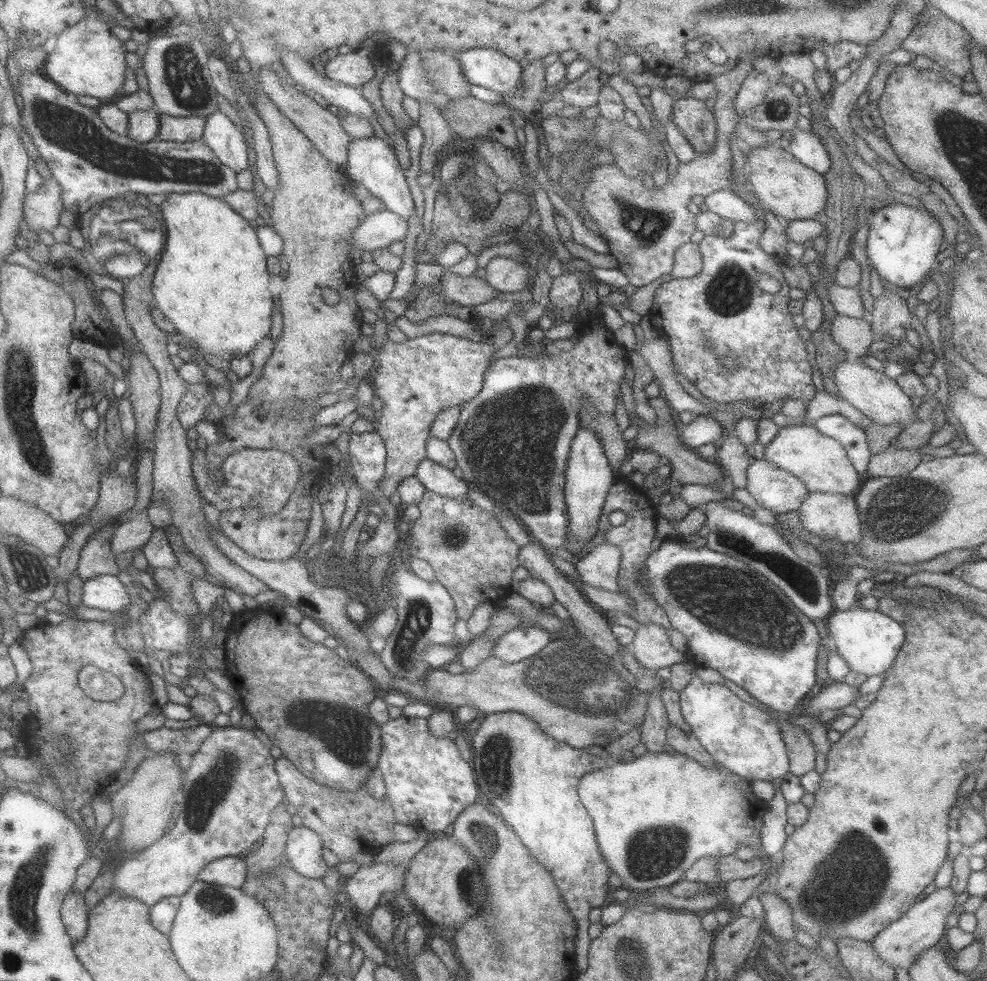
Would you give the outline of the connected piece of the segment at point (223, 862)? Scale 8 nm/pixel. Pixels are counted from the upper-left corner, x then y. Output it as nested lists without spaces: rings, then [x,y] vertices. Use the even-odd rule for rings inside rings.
[[[245,856],[213,860],[199,872],[198,881],[241,889],[247,881]]]

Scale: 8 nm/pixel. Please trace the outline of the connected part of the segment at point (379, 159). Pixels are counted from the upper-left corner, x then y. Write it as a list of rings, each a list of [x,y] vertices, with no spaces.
[[[374,134],[372,138],[352,139],[348,146],[348,161],[343,169],[352,181],[362,184],[373,196],[384,202],[387,210],[398,214],[402,220],[408,223],[408,220],[415,216],[414,201],[406,176],[396,154],[382,138]]]

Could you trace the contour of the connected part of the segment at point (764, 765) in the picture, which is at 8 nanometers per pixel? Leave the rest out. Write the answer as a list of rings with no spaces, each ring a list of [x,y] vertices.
[[[696,674],[690,683],[679,693],[680,712],[684,722],[690,725],[691,732],[709,752],[712,759],[724,769],[749,780],[778,782],[789,770],[789,757],[780,725],[766,711],[740,700],[725,685],[706,684]]]

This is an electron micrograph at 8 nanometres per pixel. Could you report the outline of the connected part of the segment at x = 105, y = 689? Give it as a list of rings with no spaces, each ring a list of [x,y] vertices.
[[[82,666],[78,678],[80,689],[93,701],[114,702],[126,692],[121,678],[96,666]]]

